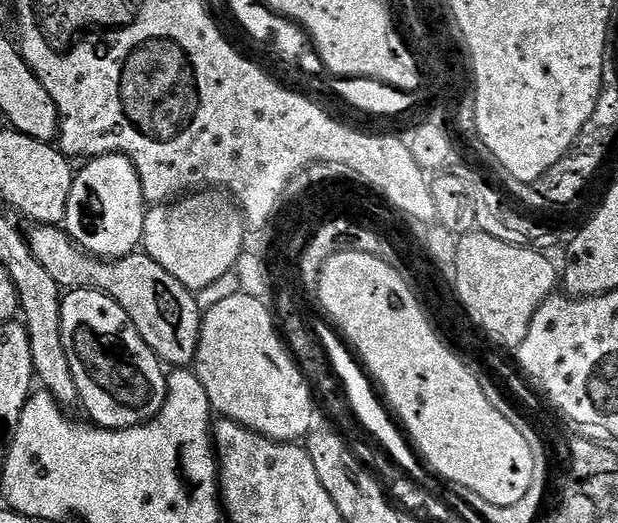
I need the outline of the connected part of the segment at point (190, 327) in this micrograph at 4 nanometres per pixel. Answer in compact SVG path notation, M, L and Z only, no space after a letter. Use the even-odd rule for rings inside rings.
M35 224L31 233L28 233L30 250L36 259L40 259L44 271L56 279L56 283L64 291L72 289L99 289L102 293L107 293L113 301L120 303L124 311L128 311L128 319L140 331L140 339L152 347L152 351L158 356L158 360L170 367L186 367L193 362L198 350L198 340L200 339L200 327L204 316L203 310L198 307L198 298L191 290L185 289L160 263L156 263L146 254L145 251L135 251L126 257L116 257L113 259L103 259L95 257L93 253L87 253L80 248L65 228L56 225Z

